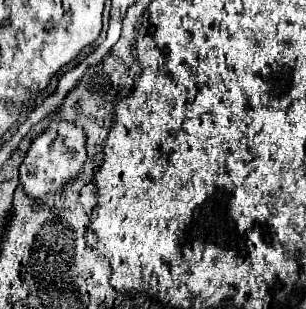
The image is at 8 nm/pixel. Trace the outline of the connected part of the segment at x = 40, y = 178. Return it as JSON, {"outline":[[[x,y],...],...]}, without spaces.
{"outline":[[[52,123],[46,133],[30,145],[26,159],[20,165],[20,183],[24,193],[32,199],[48,197],[70,185],[82,171],[86,161],[86,135],[72,123]]]}

